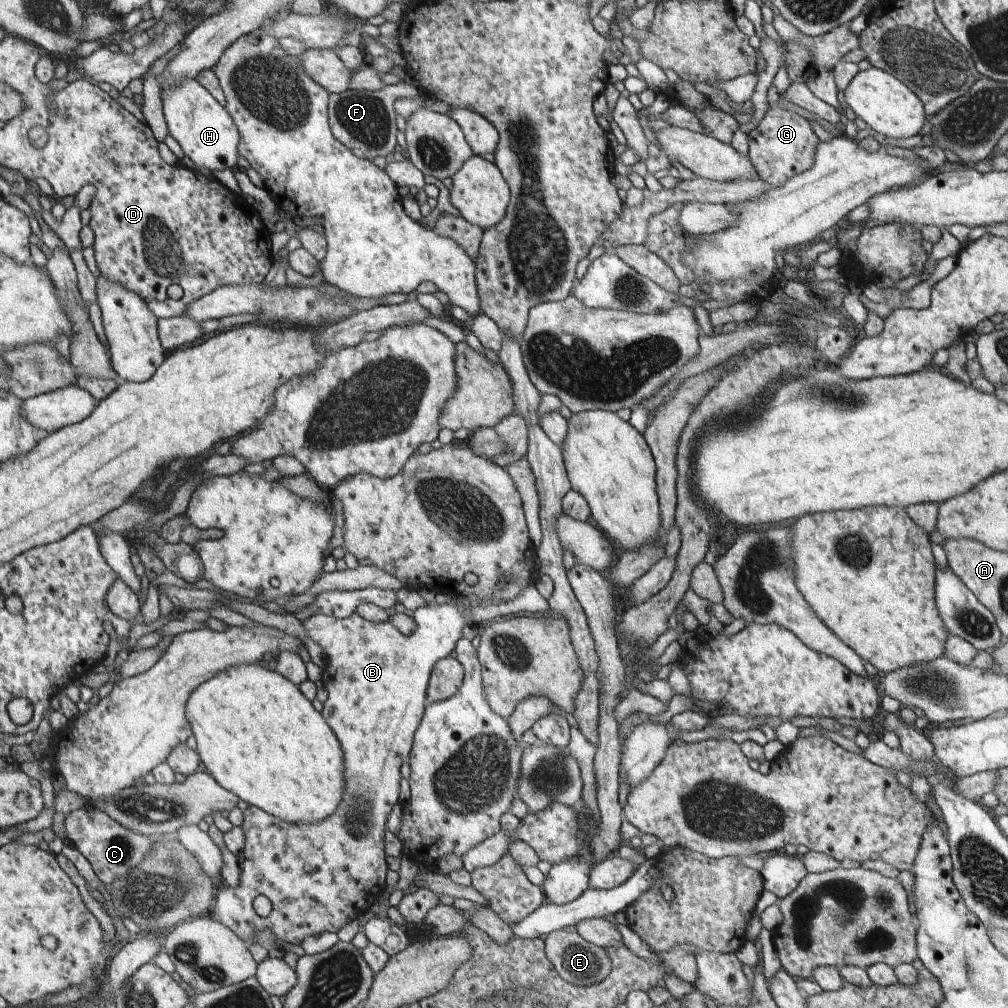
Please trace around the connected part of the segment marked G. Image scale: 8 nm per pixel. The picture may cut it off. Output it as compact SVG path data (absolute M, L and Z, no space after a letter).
M780 107L768 109L757 127L748 131L748 157L758 176L772 188L784 186L790 178L810 170L814 166L814 154L820 140L810 121L794 111Z

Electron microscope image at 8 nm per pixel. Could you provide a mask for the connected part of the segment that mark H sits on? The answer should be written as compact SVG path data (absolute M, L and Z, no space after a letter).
M192 78L184 80L176 88L161 88L160 96L168 134L180 144L187 164L195 170L209 168L211 172L224 168L237 169L241 133L229 111L200 82Z

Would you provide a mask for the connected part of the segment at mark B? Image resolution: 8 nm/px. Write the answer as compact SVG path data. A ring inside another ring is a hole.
M214 592L222 603L226 607L230 607L232 610L239 612L240 614L254 620L254 622L260 625L266 625L276 630L281 630L286 632L286 634L291 634L297 636L299 639L310 638L314 640L317 644L322 646L325 653L325 666L322 668L322 678L324 680L329 680L326 682L326 692L328 692L328 699L323 703L322 716L333 728L333 731L337 733L338 740L341 741L342 752L345 752L345 779L346 788L344 788L344 794L342 794L342 803L338 804L338 808L334 810L332 816L328 816L326 820L322 822L314 822L314 824L290 824L276 816L272 816L268 812L254 806L249 805L244 811L244 823L243 830L246 834L246 846L242 850L241 854L237 856L239 860L240 868L240 882L236 888L232 886L225 885L219 889L217 903L214 904L214 912L211 912L211 917L217 919L218 922L226 925L226 928L230 928L232 932L237 933L238 936L242 936L242 940L250 940L250 943L256 943L256 932L260 930L272 930L274 936L276 936L276 944L274 946L281 948L282 944L296 944L300 945L300 942L306 938L306 936L316 936L322 934L323 932L336 933L340 928L345 927L346 924L350 923L350 920L354 920L358 916L358 908L356 906L366 906L366 910L370 910L371 904L378 899L380 893L385 890L387 884L387 872L388 864L386 863L386 852L384 852L384 832L386 832L386 822L388 816L396 802L398 802L398 794L400 794L400 766L404 762L410 760L410 752L413 750L413 740L416 735L417 728L420 726L421 721L424 719L425 708L428 706L428 686L429 679L432 675L433 668L442 659L452 654L452 650L456 649L458 640L463 638L462 630L467 623L472 624L464 618L462 610L460 610L459 603L463 601L460 597L453 597L452 602L448 604L428 604L417 608L414 611L414 620L417 622L416 630L414 634L409 634L406 636L401 633L394 624L387 621L383 622L370 622L366 620L363 616L358 616L357 612L352 612L349 617L344 617L343 619L334 618L334 616L324 616L323 614L315 614L306 619L298 620L294 613L285 612L283 614L278 614L270 612L264 609L260 604L252 604L252 602L242 602L242 600L234 600L230 596L224 596L222 592ZM260 894L266 896L272 903L272 911L270 916L261 917L259 916L254 908L252 907L252 902L254 902L256 896Z

